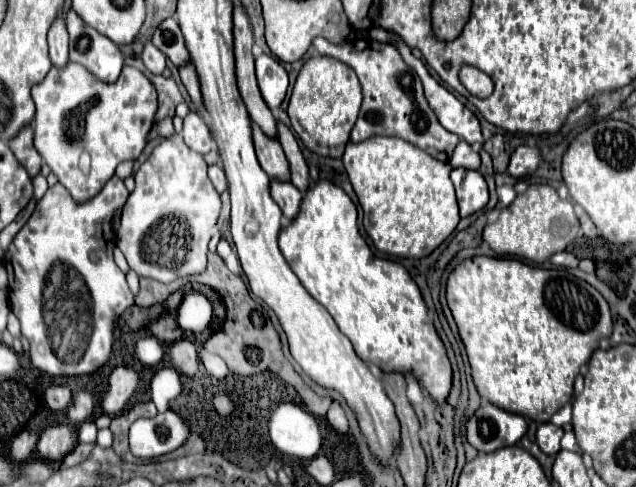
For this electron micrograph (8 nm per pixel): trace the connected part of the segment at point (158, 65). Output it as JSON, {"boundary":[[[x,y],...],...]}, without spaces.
{"boundary":[[[145,44],[145,50],[141,54],[141,60],[147,66],[147,70],[151,70],[153,74],[163,74],[163,70],[167,68],[165,54],[159,48],[155,48],[153,44]]]}

